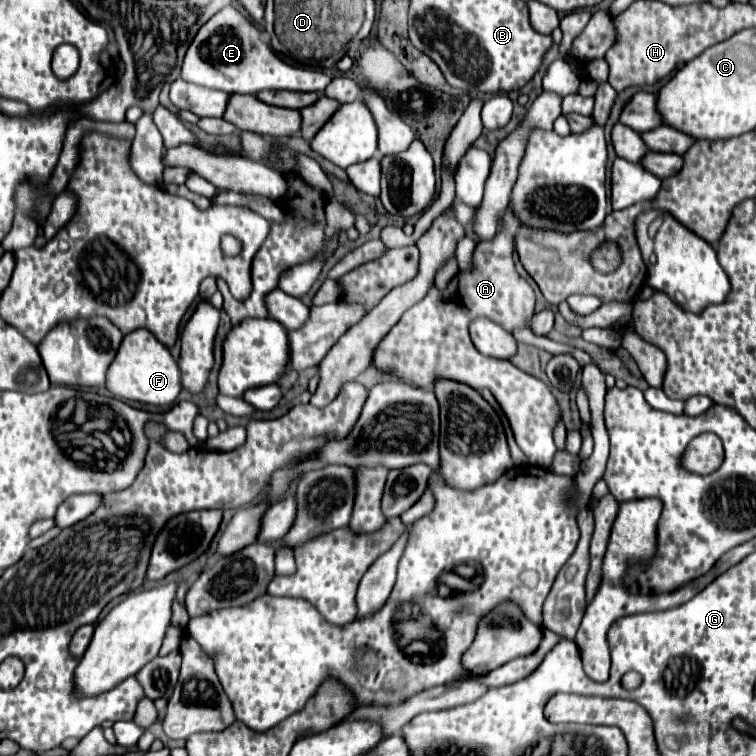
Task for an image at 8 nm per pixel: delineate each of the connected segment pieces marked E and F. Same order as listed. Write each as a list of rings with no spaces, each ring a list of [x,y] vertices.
[[[225,6],[205,26],[201,26],[185,54],[181,78],[229,94],[257,94],[261,90],[323,92],[331,82],[323,72],[295,68],[279,60],[271,46],[261,40],[259,30],[233,6]]]
[[[141,328],[141,330],[129,332],[123,338],[117,350],[117,356],[113,358],[107,370],[105,388],[111,394],[115,394],[115,398],[121,398],[121,400],[137,400],[137,402],[155,404],[155,406],[167,406],[175,402],[181,390],[181,374],[169,350],[159,340],[155,340],[155,336],[149,330]]]

